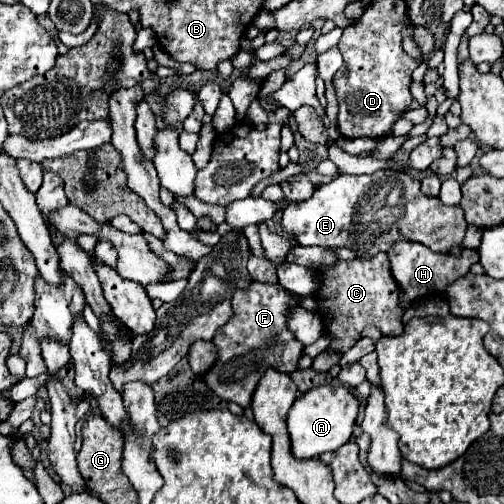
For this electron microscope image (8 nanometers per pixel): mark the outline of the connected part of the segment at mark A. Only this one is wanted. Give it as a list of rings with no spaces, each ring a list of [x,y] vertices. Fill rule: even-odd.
[[[315,386],[309,392],[301,394],[299,400],[291,406],[287,414],[287,428],[291,434],[293,456],[303,458],[319,458],[323,452],[337,450],[345,442],[349,442],[353,424],[359,412],[359,398],[345,386]]]

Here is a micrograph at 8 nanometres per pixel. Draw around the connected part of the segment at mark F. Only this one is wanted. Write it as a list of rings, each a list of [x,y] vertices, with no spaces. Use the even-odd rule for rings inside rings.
[[[251,282],[249,288],[237,290],[231,308],[233,316],[225,326],[217,330],[217,352],[219,358],[213,368],[203,376],[203,382],[223,400],[235,402],[243,408],[251,404],[251,396],[265,372],[275,368],[279,372],[291,374],[297,370],[297,362],[303,356],[305,346],[287,328],[287,314],[299,306],[297,296],[291,296],[281,284]],[[237,316],[243,318],[237,318]],[[247,348],[247,356],[245,356]]]

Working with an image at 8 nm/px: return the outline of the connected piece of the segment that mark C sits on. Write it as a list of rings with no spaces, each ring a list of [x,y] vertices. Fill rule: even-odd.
[[[379,252],[369,260],[339,260],[337,266],[315,272],[323,280],[317,300],[325,332],[333,338],[329,350],[345,354],[357,342],[357,338],[361,338],[361,332],[367,326],[377,326],[387,336],[397,336],[403,332],[403,308],[399,300],[401,290],[391,276],[385,252]]]

